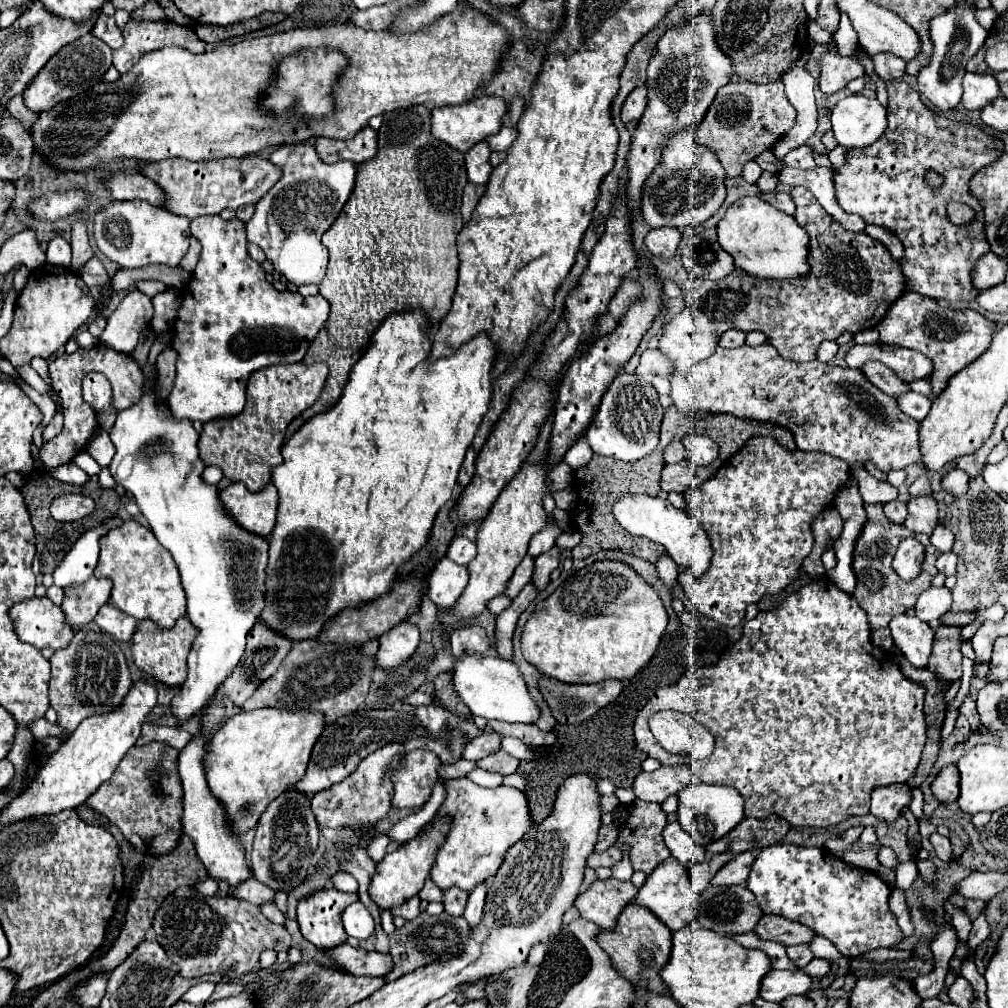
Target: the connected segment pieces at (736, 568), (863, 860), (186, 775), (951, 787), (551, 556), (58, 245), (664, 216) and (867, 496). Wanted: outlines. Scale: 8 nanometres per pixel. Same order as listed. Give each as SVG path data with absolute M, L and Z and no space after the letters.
M749 438L745 442L745 446L733 456L729 458L729 462L725 462L707 482L703 482L701 486L689 490L685 494L685 500L687 500L687 514L693 516L693 520L697 520L709 534L711 538L711 546L713 546L713 560L711 560L711 568L705 576L701 578L695 578L689 570L685 568L679 568L677 580L681 584L683 591L695 612L699 612L701 616L705 618L711 618L719 624L725 624L725 626L737 626L739 622L743 622L745 618L745 608L751 604L751 602L759 602L765 594L777 594L779 590L783 590L789 582L793 582L793 578L797 576L799 572L799 566L803 562L803 558L811 552L813 548L813 532L811 532L811 522L815 520L815 516L823 510L823 508L829 508L833 504L833 498L835 498L835 492L849 480L849 466L845 462L841 462L839 458L833 458L829 454L823 454L823 452L801 452L801 450L795 450L795 452L789 452L785 448L781 448L773 438Z
M865 850L865 852L843 852L843 854L837 854L837 858L841 858L843 862L851 864L851 866L859 866L859 868L869 868L869 870L875 870L879 868L879 862L877 862L877 850Z
M195 736L179 754L177 766L179 766L179 776L183 782L181 828L183 828L183 834L187 834L193 840L195 850L197 850L199 858L203 860L209 876L225 878L225 880L229 880L229 884L237 884L237 882L249 878L249 872L247 872L243 850L241 850L241 842L231 836L229 828L225 826L225 810L213 798L213 794L205 782L205 770L201 764L201 758L205 756L205 746L207 746L207 738Z
M947 766L943 768L937 778L931 784L931 790L937 800L941 802L957 802L959 798L959 772L957 766Z
M553 546L549 552L535 558L535 572L533 572L531 582L535 582L535 586L539 586L539 592L543 592L547 588L549 574L559 566L559 556L561 556L561 550L557 546Z
M61 236L53 238L47 246L47 262L53 266L61 266L61 268L69 268L71 262L71 246L67 240L63 240Z
M695 128L681 130L679 134L675 134L667 142L667 146L663 148L663 160L661 160L661 164L645 180L643 200L641 200L643 220L651 228L671 226L671 228L679 228L679 230L683 230L687 226L703 224L723 204L723 200L725 200L725 184L723 184L723 180L725 180L725 170L719 166L719 160L715 156L715 152L697 144L697 130Z
M857 464L853 468L853 472L859 478L859 492L861 492L861 498L867 504L885 504L885 502L897 498L898 490L895 486L891 486L889 482L881 482L873 478L873 476L869 476L861 464Z

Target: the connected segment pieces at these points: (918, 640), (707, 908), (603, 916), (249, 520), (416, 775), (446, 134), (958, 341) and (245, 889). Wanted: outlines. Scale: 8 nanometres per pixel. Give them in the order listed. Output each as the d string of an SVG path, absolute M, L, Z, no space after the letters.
M895 616L889 624L895 646L903 652L903 656L915 666L925 668L927 658L931 656L933 646L933 630L927 622L921 622L917 616Z
M707 886L699 896L697 920L703 928L719 934L753 932L759 916L759 904L747 886Z
M617 878L595 880L589 890L577 896L575 906L585 920L595 922L603 930L613 930L621 910L635 900L637 888Z
M233 482L225 490L221 490L221 500L227 506L229 514L243 528L261 536L271 536L279 502L273 482L269 482L259 492L249 492L241 482Z
M411 750L401 758L401 764L393 770L393 806L395 808L419 808L429 796L437 780L437 768L441 760L429 750Z
M479 96L479 98L475 98L467 104L433 108L433 112L431 112L431 132L437 140L447 142L449 146L457 148L459 152L467 152L477 142L495 134L501 128L501 118L505 114L507 114L507 102L503 102L503 98L499 98L499 96Z
M907 292L893 304L893 308L879 322L877 332L879 332L881 344L905 346L911 350L919 350L921 354L931 358L933 372L931 372L929 384L933 388L933 398L935 398L947 386L953 374L967 368L989 348L993 328L995 328L995 322L983 318L973 310L943 308L933 298Z
M250 877L237 886L230 887L228 896L247 900L247 902L259 906L259 904L263 904L263 902L267 902L267 900L273 898L273 890L269 886L261 884L255 877Z

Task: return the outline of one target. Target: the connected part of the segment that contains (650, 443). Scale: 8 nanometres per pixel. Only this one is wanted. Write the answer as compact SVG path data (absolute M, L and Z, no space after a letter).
M619 374L599 404L599 410L585 430L585 438L595 454L611 458L629 458L635 462L651 454L659 444L659 426L663 418L663 406L657 400L657 392L651 384L641 382L635 374Z

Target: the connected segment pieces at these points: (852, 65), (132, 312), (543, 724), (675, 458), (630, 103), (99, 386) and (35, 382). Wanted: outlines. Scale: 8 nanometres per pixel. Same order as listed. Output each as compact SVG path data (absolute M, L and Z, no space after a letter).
M825 50L821 58L821 78L819 90L827 96L845 88L845 84L853 78L865 75L864 68L857 58L843 58L835 50Z
M139 290L129 292L119 308L107 318L107 328L99 336L101 344L131 354L139 342L139 332L151 322L151 298Z
M539 702L537 706L541 710L541 716L539 716L539 722L535 722L535 726L541 728L541 730L545 730L545 732L549 732L557 722L553 720L553 716L551 716L551 712L549 712L549 708L547 708L545 702Z
M673 440L673 442L665 448L665 462L667 462L667 464L677 464L677 462L681 462L685 456L687 456L687 452L685 452L685 446L683 446L681 440Z
M639 86L627 96L627 100L623 104L623 110L621 110L621 120L625 124L627 122L637 122L643 116L645 106L647 106L647 88Z
M91 372L83 380L83 400L97 412L99 426L103 430L111 430L117 418L117 410L113 406L113 390L107 378L99 372Z
M23 366L23 368L17 368L17 372L23 376L23 380L31 386L31 388L35 388L37 392L41 392L41 394L49 394L51 392L51 388L41 380L41 376L31 368L31 366Z

